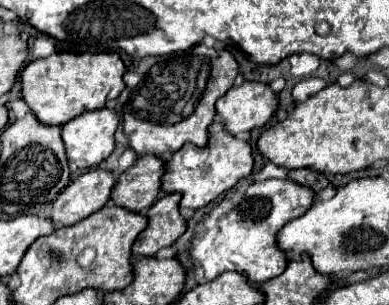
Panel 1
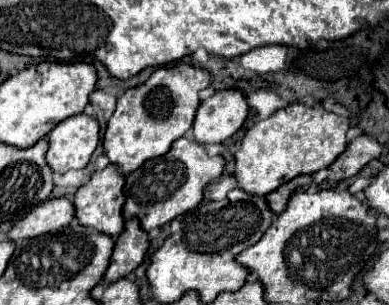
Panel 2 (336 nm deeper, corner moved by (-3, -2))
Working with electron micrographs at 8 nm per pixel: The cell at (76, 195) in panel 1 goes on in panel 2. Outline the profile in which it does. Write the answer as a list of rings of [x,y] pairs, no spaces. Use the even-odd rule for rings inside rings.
[[[50,198],[44,204],[36,206],[30,214],[26,214],[10,232],[10,240],[34,238],[38,234],[54,232],[58,228],[68,226],[74,220],[74,204],[68,198]]]

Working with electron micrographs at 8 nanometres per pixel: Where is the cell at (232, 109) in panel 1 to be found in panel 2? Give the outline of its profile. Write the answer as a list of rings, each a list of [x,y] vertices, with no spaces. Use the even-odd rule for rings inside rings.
[[[220,90],[206,98],[192,126],[194,140],[200,144],[220,144],[234,136],[248,120],[250,106],[240,90]]]

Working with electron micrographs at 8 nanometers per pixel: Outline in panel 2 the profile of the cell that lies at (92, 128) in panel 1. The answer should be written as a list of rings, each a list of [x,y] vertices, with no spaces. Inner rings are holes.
[[[86,114],[70,116],[48,134],[48,142],[50,142],[50,148],[46,152],[46,160],[54,172],[64,174],[68,170],[82,170],[90,162],[90,156],[100,142],[100,126],[98,126],[96,118],[92,118],[92,116],[86,116]]]

